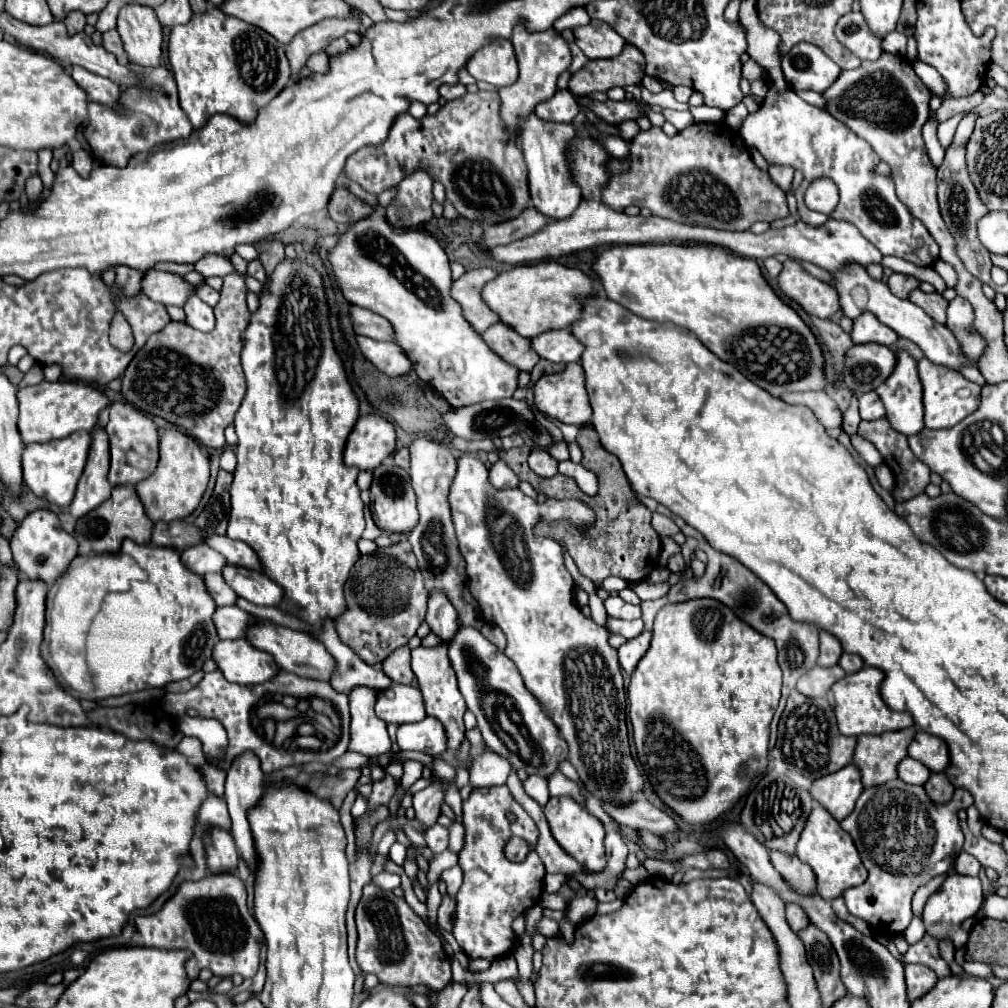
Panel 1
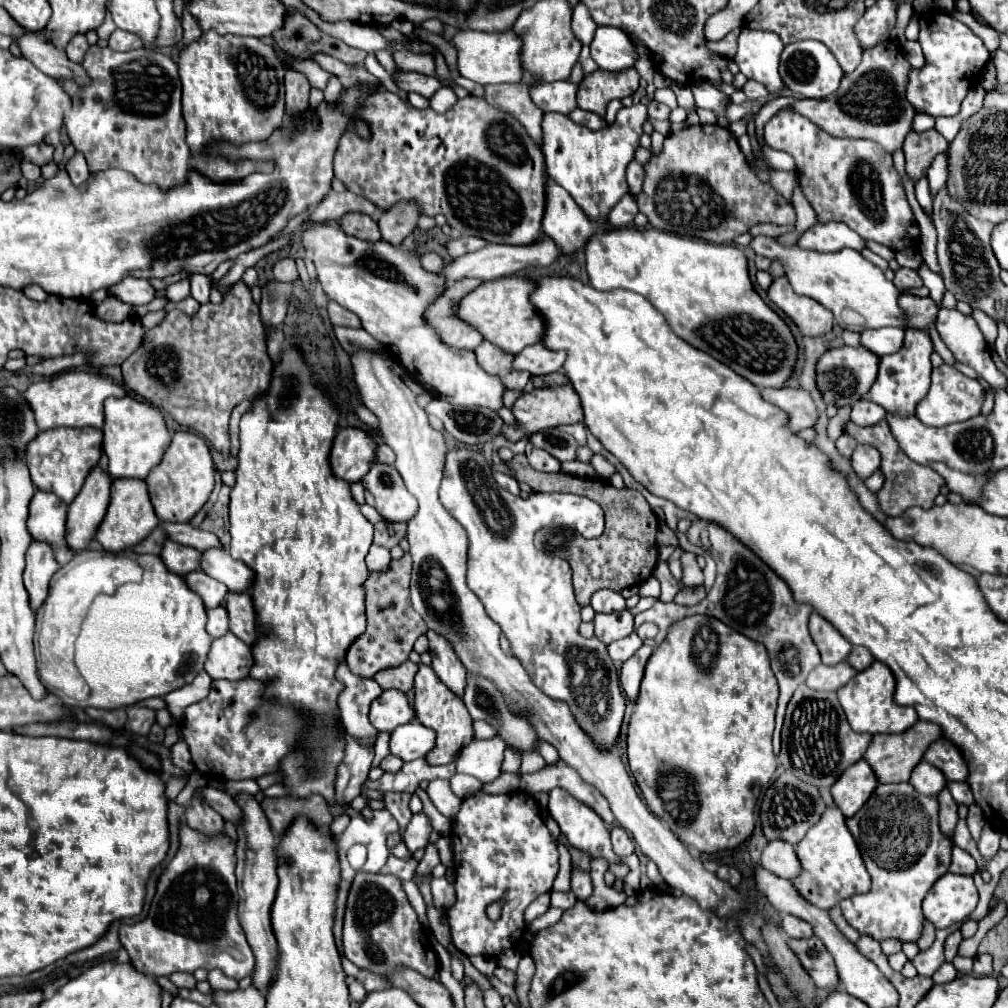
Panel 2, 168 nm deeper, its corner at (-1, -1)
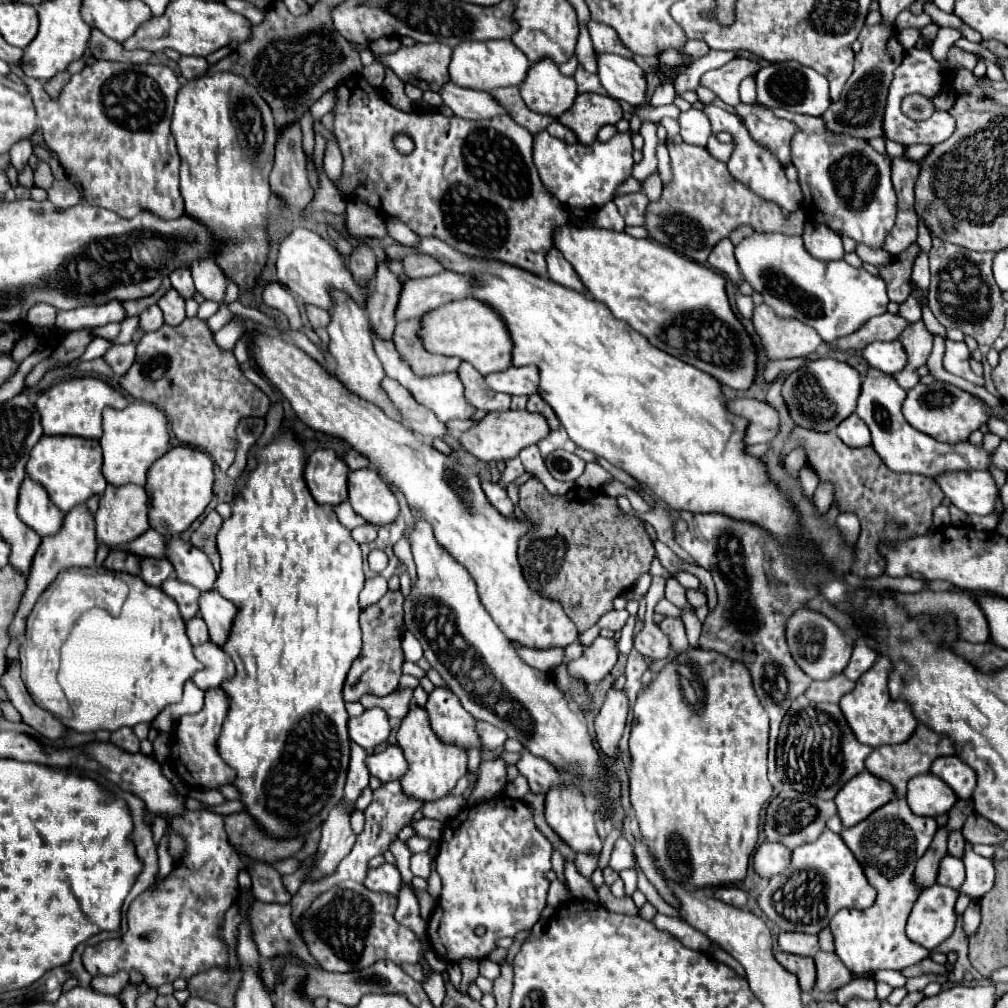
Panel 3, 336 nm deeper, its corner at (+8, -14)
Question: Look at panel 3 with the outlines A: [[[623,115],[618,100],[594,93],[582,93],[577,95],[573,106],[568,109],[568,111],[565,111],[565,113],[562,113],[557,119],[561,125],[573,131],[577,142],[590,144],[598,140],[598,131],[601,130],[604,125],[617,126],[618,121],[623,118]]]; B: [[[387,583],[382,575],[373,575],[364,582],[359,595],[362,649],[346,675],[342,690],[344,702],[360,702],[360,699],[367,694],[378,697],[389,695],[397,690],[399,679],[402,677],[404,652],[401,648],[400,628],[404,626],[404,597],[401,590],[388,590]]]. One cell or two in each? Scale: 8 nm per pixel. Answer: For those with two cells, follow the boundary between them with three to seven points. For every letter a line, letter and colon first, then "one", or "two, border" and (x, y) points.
A: one
B: two, border (387, 589), (379, 600), (368, 605), (360, 612)

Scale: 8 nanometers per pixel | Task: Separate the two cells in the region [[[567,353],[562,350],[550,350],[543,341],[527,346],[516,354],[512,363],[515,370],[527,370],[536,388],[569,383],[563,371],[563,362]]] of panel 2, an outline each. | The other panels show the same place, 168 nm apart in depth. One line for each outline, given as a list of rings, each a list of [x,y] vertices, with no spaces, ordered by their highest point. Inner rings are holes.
[[[540,341],[516,354],[512,365],[515,370],[527,370],[531,375],[542,376],[563,371],[563,362],[566,359],[566,352],[547,349],[543,341]]]
[[[565,371],[553,372],[545,375],[531,375],[531,381],[536,388],[544,386],[555,386],[569,383]]]

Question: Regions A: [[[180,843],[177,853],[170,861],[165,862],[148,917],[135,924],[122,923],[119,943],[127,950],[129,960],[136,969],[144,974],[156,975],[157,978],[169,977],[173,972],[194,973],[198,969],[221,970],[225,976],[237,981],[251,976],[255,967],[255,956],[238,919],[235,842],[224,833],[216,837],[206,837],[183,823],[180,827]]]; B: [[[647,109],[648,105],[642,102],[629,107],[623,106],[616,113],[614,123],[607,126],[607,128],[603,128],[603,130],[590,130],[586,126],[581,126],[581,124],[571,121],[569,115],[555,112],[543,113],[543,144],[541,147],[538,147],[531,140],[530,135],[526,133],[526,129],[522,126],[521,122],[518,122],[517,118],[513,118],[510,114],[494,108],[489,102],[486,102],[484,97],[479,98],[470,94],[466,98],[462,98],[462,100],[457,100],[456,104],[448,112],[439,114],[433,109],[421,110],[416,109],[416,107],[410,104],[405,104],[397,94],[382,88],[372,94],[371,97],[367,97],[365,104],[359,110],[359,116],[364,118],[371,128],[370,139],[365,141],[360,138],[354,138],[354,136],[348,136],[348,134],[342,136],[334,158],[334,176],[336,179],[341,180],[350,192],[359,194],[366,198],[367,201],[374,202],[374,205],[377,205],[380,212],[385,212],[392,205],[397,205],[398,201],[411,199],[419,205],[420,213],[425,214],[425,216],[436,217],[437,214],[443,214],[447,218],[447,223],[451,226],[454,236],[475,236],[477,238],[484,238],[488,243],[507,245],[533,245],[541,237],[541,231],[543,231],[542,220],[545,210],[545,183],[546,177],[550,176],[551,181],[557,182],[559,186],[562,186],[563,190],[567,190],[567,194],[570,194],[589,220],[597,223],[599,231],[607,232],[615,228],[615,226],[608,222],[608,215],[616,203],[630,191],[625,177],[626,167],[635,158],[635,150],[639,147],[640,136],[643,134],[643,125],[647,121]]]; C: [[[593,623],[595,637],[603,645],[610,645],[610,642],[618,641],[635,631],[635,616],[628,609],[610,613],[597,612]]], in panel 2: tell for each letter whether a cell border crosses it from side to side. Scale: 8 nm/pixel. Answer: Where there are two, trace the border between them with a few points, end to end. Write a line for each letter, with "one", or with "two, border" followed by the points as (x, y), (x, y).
A: one
B: two, border (541, 147), (540, 150), (544, 158), (544, 170), (547, 175)
C: one

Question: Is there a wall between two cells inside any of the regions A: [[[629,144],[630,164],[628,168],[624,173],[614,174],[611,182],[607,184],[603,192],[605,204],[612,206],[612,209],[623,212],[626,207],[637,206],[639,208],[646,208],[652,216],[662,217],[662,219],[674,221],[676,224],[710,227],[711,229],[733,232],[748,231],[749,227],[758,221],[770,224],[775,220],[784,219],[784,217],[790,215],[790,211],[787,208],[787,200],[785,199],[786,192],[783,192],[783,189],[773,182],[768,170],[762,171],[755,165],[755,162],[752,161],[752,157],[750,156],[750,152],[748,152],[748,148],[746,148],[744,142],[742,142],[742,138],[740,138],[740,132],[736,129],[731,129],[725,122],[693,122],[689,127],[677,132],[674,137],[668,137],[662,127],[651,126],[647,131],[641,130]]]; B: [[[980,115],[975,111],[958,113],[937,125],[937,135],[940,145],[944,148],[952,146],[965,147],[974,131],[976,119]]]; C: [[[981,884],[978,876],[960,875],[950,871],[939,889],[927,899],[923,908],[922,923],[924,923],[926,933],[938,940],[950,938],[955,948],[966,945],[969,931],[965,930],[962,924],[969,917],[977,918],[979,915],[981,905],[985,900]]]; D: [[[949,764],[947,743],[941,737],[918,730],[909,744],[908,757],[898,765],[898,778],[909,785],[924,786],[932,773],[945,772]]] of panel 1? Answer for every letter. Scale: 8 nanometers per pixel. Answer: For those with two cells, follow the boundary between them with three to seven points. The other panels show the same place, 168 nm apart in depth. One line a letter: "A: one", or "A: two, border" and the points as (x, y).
A: one
B: two, border (968, 112), (957, 125), (950, 140), (950, 145)
C: one
D: two, border (908, 756), (922, 762), (932, 772)

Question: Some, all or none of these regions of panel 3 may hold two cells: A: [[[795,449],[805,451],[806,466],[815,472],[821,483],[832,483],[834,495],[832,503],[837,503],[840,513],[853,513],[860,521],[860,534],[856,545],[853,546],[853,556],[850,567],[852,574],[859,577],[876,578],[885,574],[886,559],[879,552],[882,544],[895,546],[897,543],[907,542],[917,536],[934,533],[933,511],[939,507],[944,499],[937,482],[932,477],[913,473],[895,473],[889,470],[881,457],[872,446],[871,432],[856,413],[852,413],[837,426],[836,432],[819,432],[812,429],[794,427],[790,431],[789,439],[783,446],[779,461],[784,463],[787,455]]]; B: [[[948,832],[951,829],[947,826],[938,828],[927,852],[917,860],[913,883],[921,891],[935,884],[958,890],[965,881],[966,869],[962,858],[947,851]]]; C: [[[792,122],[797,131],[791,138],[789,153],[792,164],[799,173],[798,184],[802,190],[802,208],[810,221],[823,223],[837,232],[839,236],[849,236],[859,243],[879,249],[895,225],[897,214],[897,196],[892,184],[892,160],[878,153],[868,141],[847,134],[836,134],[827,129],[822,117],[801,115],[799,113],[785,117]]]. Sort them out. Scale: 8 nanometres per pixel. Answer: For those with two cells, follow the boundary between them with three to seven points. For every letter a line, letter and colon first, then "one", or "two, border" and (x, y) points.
A: two, border (836, 432), (850, 446), (871, 446)
B: two, border (948, 852), (938, 863), (936, 883)
C: one

